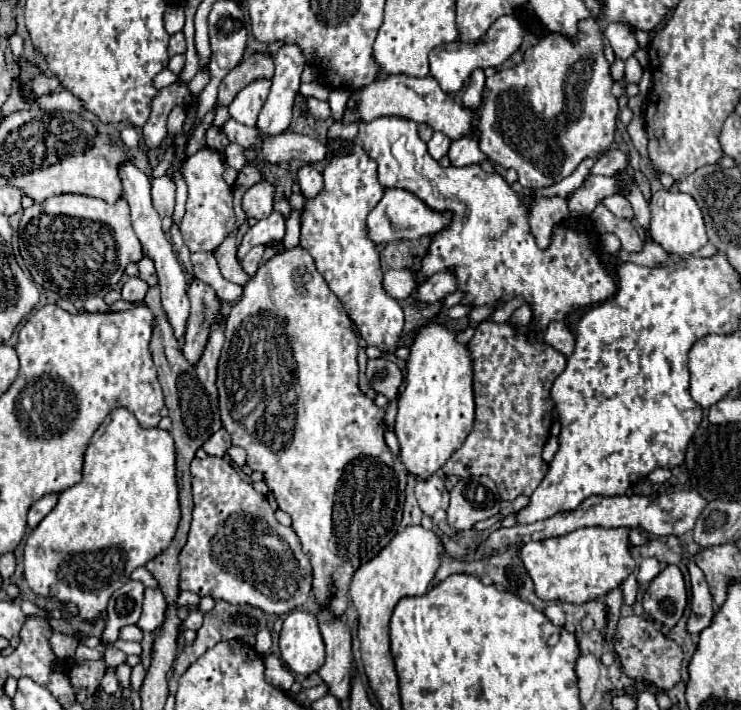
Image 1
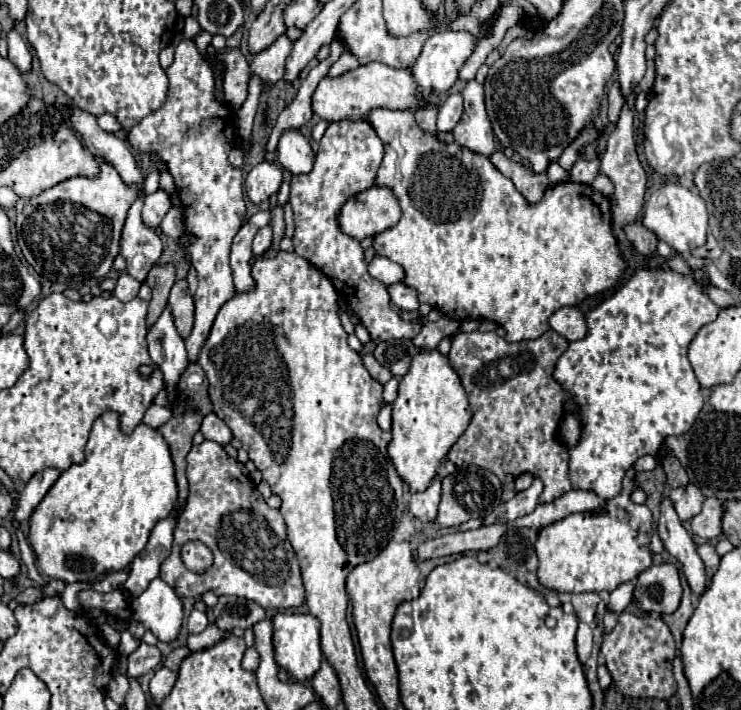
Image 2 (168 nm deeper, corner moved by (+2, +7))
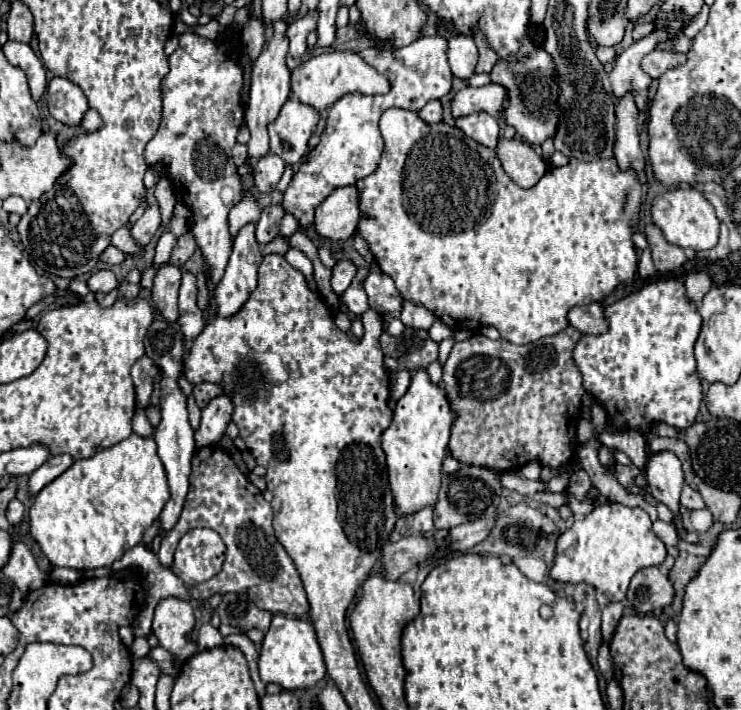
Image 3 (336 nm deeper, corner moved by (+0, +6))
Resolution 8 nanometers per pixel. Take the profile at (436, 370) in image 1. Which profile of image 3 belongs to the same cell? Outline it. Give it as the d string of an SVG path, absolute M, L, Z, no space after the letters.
M417 369L411 375L407 393L397 401L389 429L381 435L383 451L387 455L389 483L399 513L415 513L419 507L435 503L441 483L441 463L447 455L453 423L455 411L451 409L445 389L431 381L427 369Z

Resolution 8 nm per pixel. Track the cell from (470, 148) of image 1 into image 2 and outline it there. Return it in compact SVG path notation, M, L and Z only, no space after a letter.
M471 80L467 82L463 96L465 96L465 110L459 124L453 128L455 142L459 146L469 148L471 152L491 156L495 152L495 134L485 110L483 86Z

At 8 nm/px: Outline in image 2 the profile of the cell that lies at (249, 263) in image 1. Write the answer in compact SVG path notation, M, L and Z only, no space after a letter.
M263 226L259 228L259 232L253 238L253 254L261 256L269 246L271 246L271 226Z

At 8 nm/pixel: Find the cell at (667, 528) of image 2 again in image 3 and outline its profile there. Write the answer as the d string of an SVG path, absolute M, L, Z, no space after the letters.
M669 451L663 453L651 453L649 461L645 465L645 475L647 475L647 483L651 489L651 495L669 507L669 511L673 513L671 525L675 527L679 539L683 539L681 533L681 515L679 515L679 493L683 489L683 471L681 471L681 463L679 459L675 459L675 455L671 455Z

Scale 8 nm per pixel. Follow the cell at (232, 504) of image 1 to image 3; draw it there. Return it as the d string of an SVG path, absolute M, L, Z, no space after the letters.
M217 445L197 447L193 453L191 475L189 475L189 493L183 507L183 513L177 525L161 541L159 561L163 567L171 569L173 553L179 539L195 529L207 527L221 535L227 553L223 569L209 581L189 587L187 593L191 599L205 601L215 593L247 593L257 607L263 607L271 613L285 613L299 617L309 611L309 601L305 597L303 583L295 569L293 559L287 555L285 547L277 541L273 531L273 509L263 499L261 491L239 471L235 461Z

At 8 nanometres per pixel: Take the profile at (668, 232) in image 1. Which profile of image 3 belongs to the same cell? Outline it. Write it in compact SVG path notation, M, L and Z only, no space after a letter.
M673 189L657 195L651 205L653 223L663 231L665 239L681 249L693 249L693 251L705 251L713 249L719 239L719 221L715 217L713 205L701 195L697 189Z

